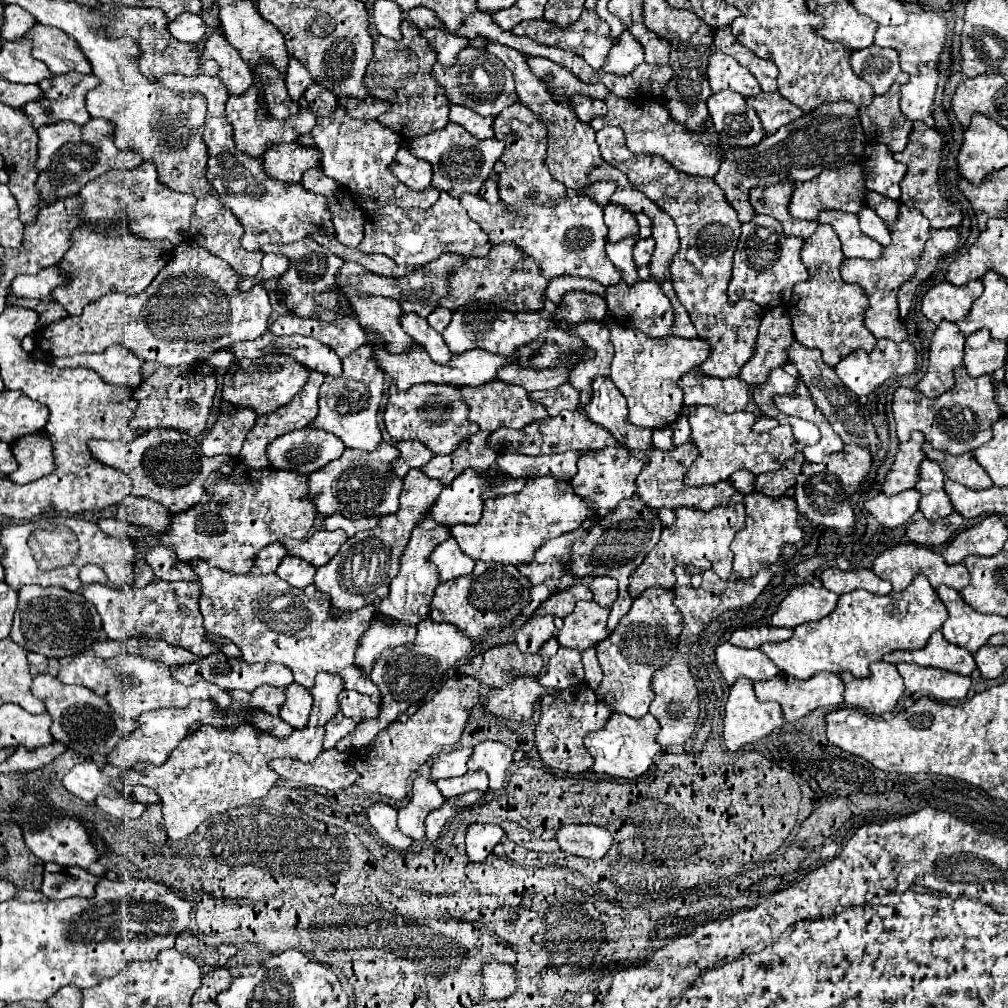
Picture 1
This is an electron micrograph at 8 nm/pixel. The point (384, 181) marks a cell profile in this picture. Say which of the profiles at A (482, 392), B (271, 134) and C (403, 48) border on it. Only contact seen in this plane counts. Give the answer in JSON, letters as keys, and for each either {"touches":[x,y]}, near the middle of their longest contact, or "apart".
{"A":"apart","B":{"touches":[313,126]},"C":{"touches":[390,128]}}

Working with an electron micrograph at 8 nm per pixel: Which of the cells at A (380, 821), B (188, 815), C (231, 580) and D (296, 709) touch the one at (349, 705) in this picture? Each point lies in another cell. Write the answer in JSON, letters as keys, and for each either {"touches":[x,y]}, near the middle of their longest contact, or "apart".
{"A":"apart","B":{"touches":[338,697]},"C":{"touches":[363,693]},"D":"apart"}

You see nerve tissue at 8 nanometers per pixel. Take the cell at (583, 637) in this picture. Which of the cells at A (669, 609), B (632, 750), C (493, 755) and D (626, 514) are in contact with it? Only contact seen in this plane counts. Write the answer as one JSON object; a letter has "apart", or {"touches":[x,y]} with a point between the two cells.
{"A":{"touches":[602,639]},"B":"apart","C":"apart","D":{"touches":[606,626]}}

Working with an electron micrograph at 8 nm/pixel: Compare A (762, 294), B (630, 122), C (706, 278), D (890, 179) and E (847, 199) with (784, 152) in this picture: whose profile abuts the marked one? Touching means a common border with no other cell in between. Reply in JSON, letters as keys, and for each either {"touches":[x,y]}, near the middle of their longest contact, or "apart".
{"A":{"touches":[749,220]},"B":{"touches":[721,164]},"C":{"touches":[727,200]},"D":{"touches":[862,151]},"E":{"touches":[826,169]}}

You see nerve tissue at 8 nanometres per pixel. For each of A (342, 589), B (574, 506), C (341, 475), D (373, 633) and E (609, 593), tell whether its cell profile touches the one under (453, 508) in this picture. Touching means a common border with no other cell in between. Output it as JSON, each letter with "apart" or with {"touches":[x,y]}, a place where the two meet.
{"A":{"touches":[438,497]},"B":{"touches":[470,523]},"C":"apart","D":{"touches":[438,521]},"E":"apart"}

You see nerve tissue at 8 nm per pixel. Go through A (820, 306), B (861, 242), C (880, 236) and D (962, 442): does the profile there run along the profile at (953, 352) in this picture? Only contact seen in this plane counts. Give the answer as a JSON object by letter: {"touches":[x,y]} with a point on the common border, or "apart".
{"A":"apart","B":"apart","C":"apart","D":{"touches":[944,391]}}

